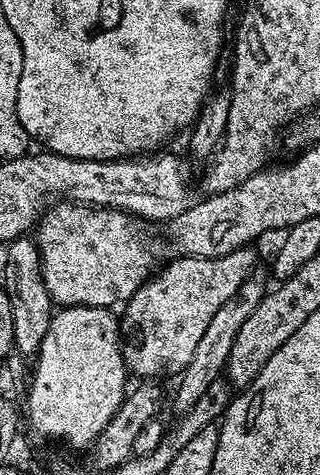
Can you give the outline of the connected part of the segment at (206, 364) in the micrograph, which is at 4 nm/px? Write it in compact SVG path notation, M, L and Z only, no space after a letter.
M253 275L244 281L242 287L238 287L238 291L234 291L234 295L230 295L230 299L222 303L222 307L218 307L214 319L210 319L190 363L186 363L186 367L178 374L180 382L177 383L176 394L172 397L173 414L179 415L190 411L194 403L198 403L199 397L206 395L210 383L221 380L222 374L228 367L230 347L234 347L234 339L238 339L238 330L242 328L242 323L246 323L246 319L250 319L254 307L258 307L258 303L264 298L266 286L259 281L258 277Z

